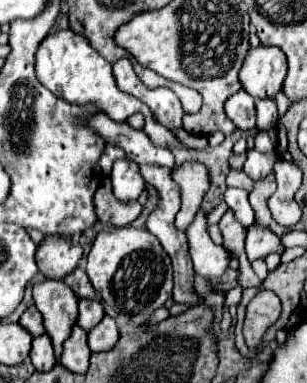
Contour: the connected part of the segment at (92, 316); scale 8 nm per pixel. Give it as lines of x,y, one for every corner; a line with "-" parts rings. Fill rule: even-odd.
80,299
80,313
78,313
78,325
84,329
84,331
90,331
94,325
98,325
104,317
104,309
102,309
102,303
98,299
92,299
92,301
86,301
86,299

